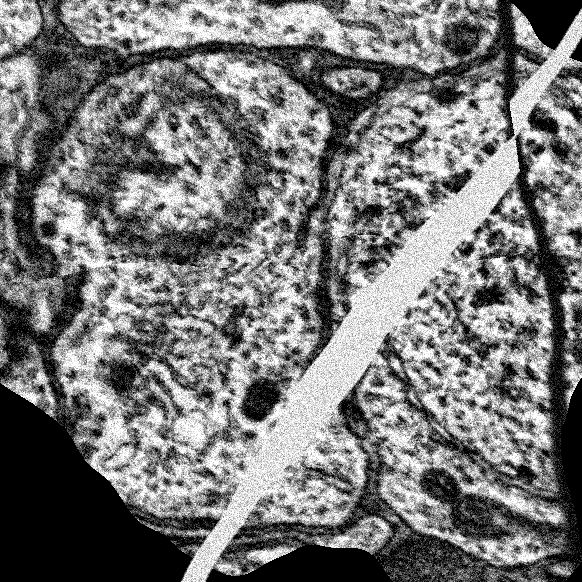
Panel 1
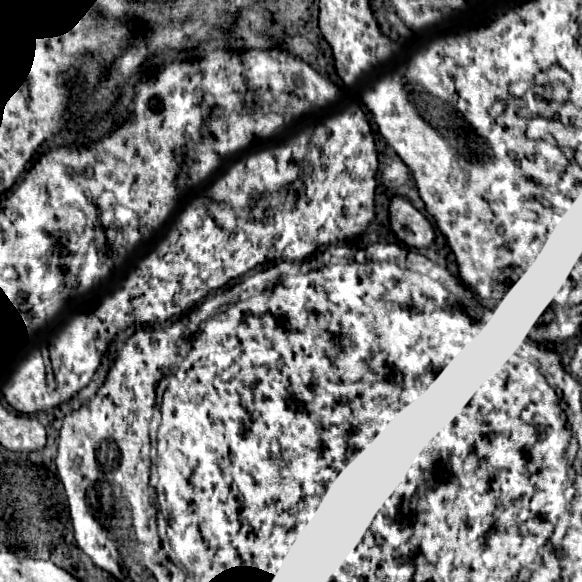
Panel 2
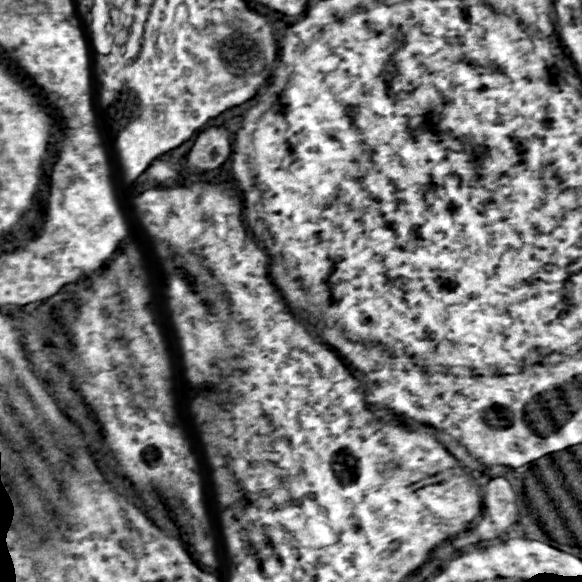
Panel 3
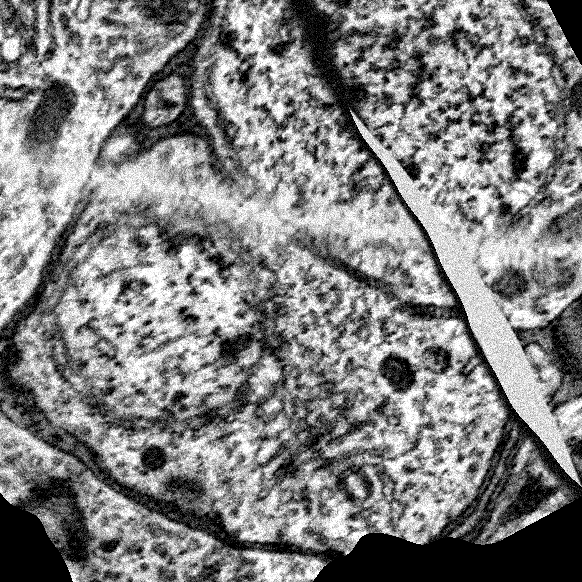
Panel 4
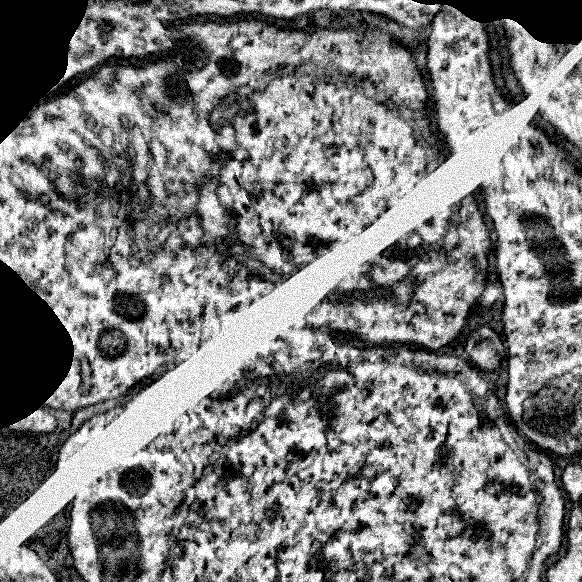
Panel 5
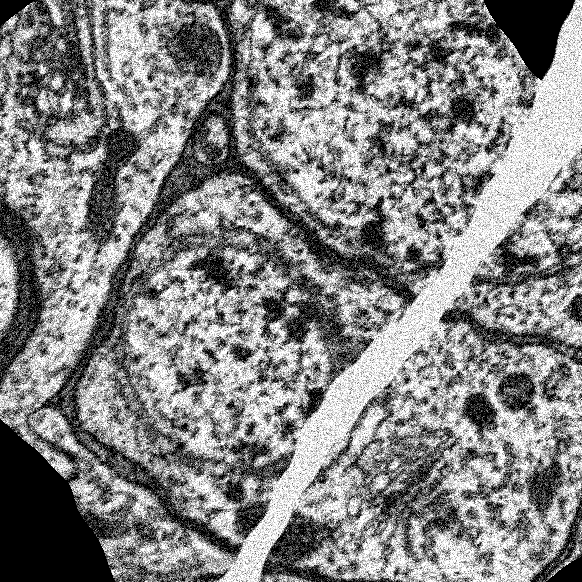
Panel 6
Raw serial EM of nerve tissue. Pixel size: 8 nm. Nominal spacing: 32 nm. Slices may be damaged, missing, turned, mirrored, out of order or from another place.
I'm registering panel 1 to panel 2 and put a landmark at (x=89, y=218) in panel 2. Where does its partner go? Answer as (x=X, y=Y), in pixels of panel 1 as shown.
(x=124, y=350)

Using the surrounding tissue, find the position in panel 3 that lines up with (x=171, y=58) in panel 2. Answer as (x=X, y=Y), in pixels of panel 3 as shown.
(x=105, y=443)

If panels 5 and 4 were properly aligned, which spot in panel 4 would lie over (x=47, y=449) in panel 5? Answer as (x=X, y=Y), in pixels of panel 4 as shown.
(x=553, y=334)

